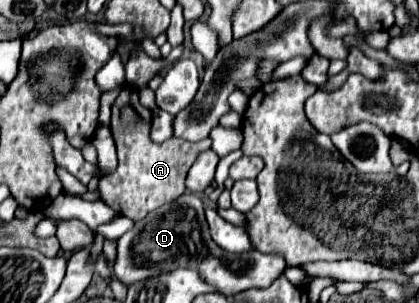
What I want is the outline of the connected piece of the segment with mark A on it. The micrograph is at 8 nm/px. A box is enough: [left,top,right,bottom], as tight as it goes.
[99,93,211,221]

